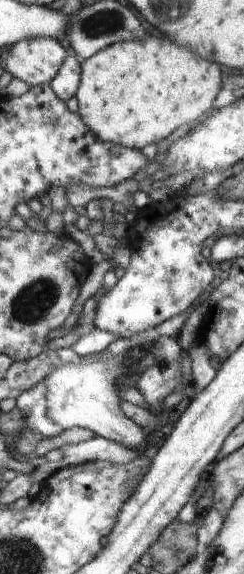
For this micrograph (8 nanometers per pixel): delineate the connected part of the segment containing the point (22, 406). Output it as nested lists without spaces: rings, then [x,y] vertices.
[[[42,381],[18,396],[16,408],[22,412],[23,422],[26,424],[28,432],[35,431],[43,437],[57,436],[64,430],[48,418],[45,397],[46,390]]]

